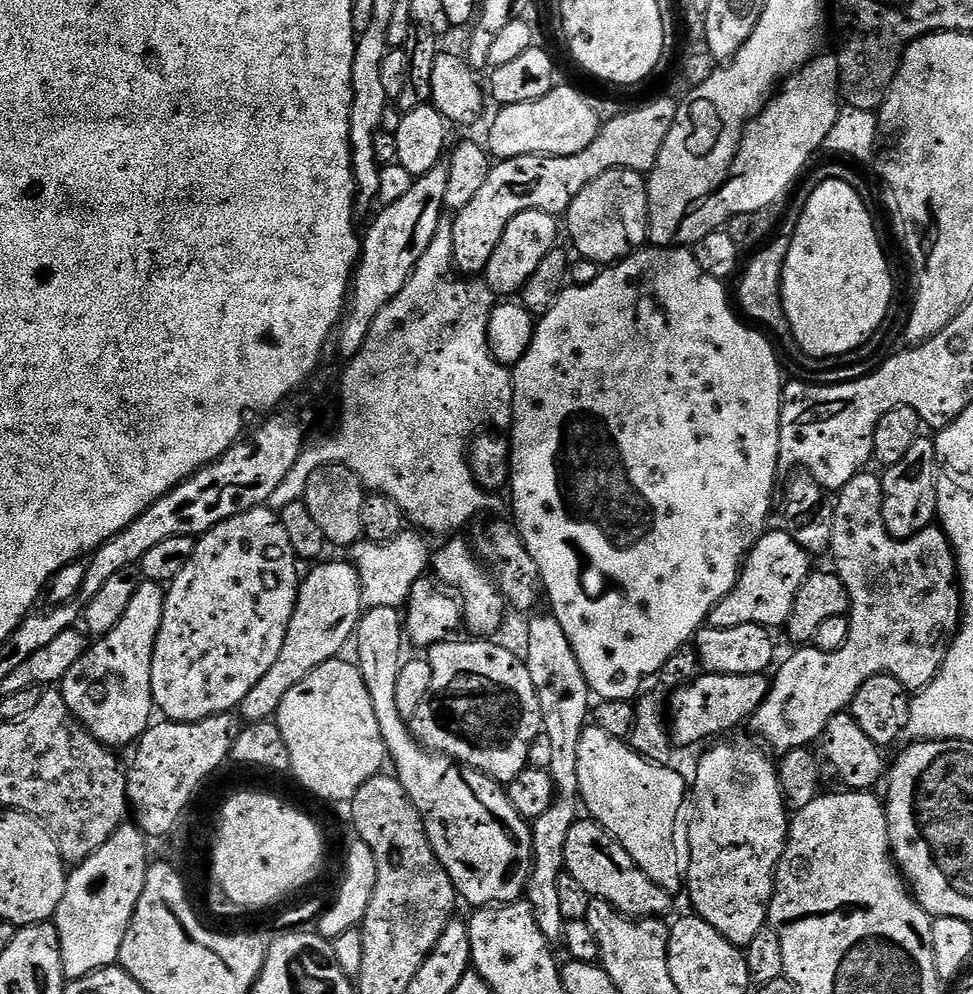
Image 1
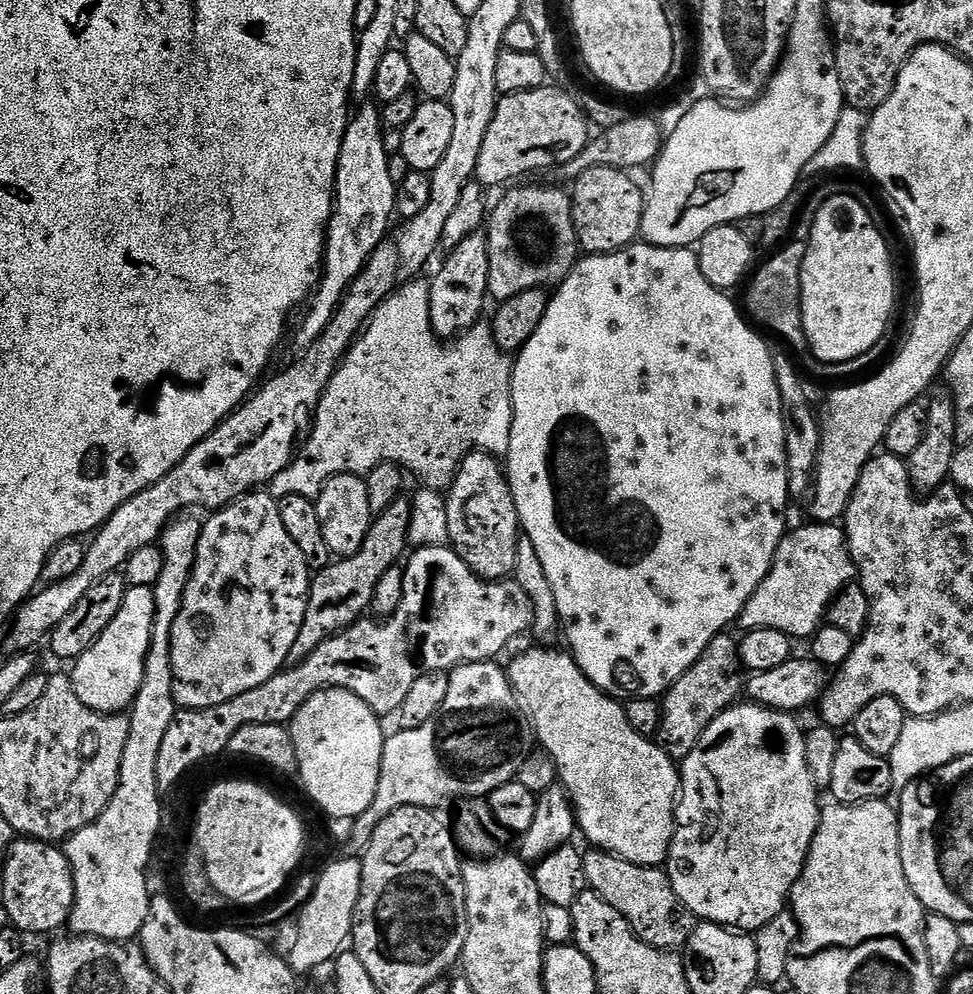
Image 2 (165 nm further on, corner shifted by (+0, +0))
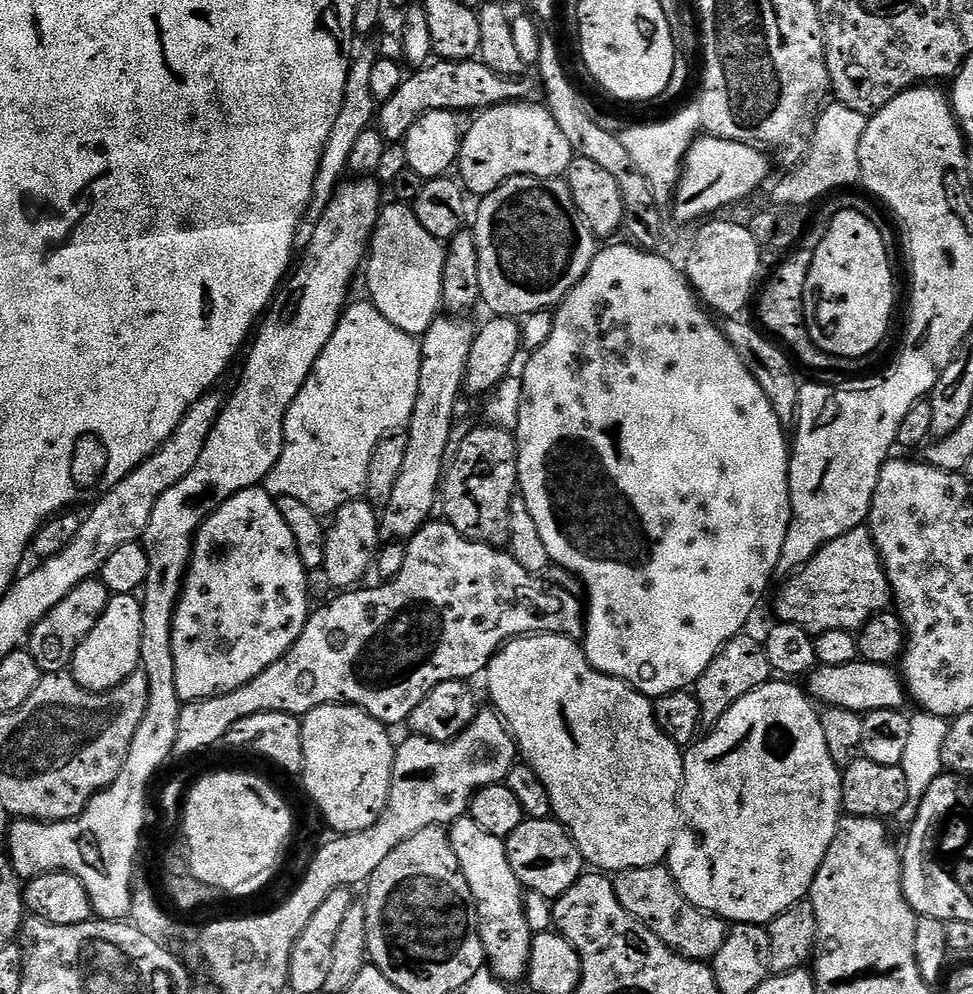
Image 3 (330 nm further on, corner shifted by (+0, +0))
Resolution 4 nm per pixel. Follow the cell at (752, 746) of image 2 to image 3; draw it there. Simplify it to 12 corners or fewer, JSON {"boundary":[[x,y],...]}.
{"boundary":[[796,682],[684,752],[666,867],[767,926],[812,891],[841,765]]}

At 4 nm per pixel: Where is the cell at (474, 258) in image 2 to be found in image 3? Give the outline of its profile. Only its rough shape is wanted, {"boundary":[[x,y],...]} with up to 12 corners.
{"boundary":[[441,314],[420,340],[418,398],[385,541],[433,519],[453,443],[467,319]]}

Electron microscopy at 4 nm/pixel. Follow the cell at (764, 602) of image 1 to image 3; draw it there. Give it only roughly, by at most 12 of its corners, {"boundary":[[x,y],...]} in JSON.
{"boundary":[[864,526],[819,548],[775,619],[856,632],[893,603]]}

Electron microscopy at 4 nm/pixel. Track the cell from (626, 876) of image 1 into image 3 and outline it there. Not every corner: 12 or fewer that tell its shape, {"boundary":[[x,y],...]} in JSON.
{"boundary":[[667,867],[615,873],[618,902],[670,951],[710,962],[729,925]]}

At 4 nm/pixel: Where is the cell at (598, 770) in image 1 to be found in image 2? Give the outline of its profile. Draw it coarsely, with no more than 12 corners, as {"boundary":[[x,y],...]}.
{"boundary":[[567,651],[507,665],[591,847],[663,865],[677,765]]}

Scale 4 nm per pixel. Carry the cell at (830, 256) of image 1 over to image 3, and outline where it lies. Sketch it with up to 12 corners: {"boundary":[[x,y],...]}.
{"boundary":[[844,208],[812,248],[804,325],[863,360],[892,324],[880,228]]}

